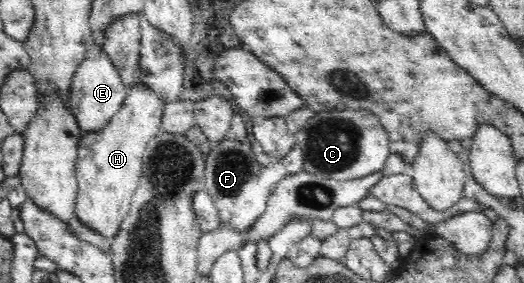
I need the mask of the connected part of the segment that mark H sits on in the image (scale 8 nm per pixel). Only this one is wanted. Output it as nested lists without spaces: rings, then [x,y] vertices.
[[[138,80],[128,88],[122,108],[104,128],[90,130],[81,136],[75,171],[79,188],[75,215],[106,238],[114,238],[128,216],[132,197],[142,176],[148,141],[162,132],[163,110],[167,103],[166,99],[152,93],[146,83]]]

